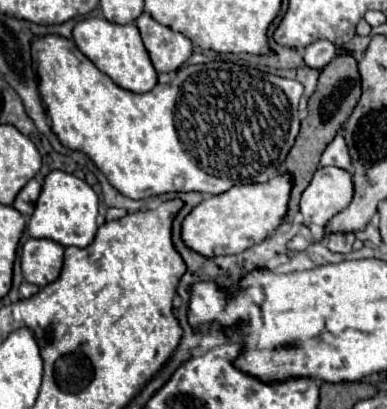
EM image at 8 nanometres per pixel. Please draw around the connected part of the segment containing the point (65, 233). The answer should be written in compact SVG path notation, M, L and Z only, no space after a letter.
M50 171L42 181L42 191L36 201L34 213L28 217L28 233L36 239L52 239L64 247L86 247L96 235L98 195L94 189L66 171Z

